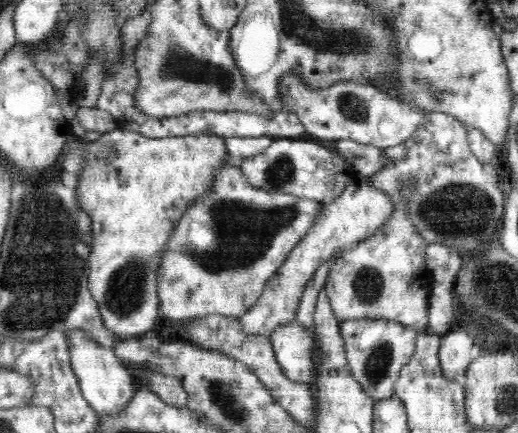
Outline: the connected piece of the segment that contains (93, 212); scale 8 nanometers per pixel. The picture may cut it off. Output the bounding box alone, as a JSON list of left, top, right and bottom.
[76,128,229,338]

